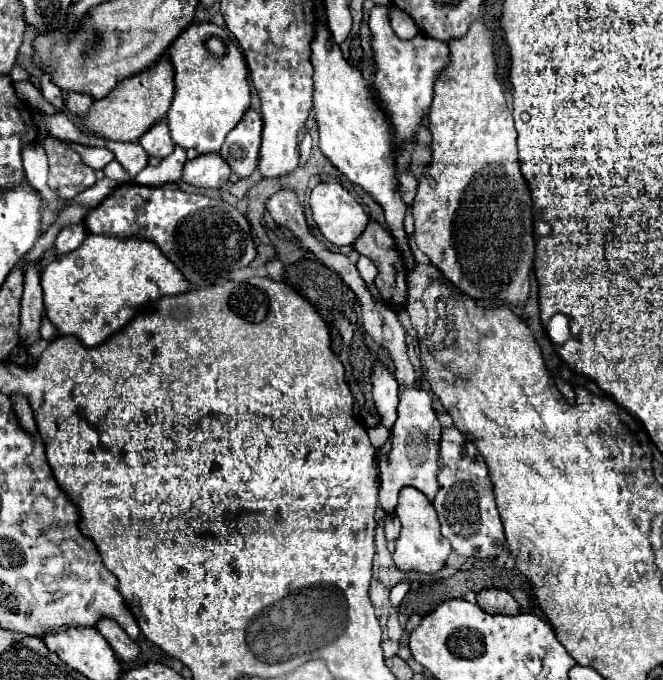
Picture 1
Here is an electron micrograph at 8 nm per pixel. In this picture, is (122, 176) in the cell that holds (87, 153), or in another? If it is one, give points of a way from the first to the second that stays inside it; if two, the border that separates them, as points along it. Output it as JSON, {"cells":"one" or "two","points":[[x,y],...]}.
{"cells":"two","points":[[102,171],[102,169],[105,168],[105,166],[108,165],[110,161],[113,161],[115,158]]}

